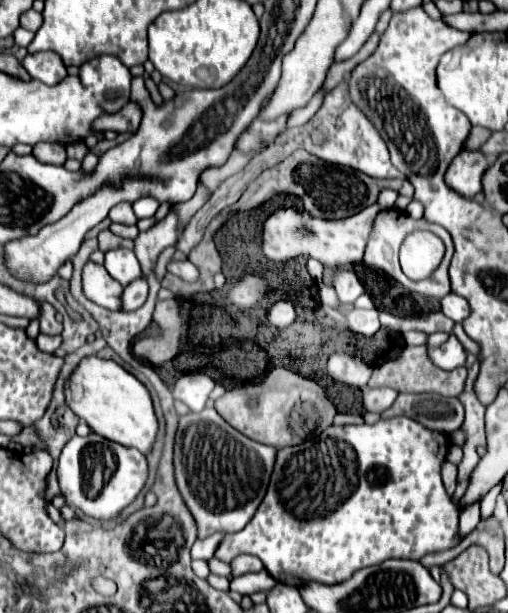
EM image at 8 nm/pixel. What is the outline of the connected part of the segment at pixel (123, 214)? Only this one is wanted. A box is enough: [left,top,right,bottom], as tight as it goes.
[109,202,137,224]

